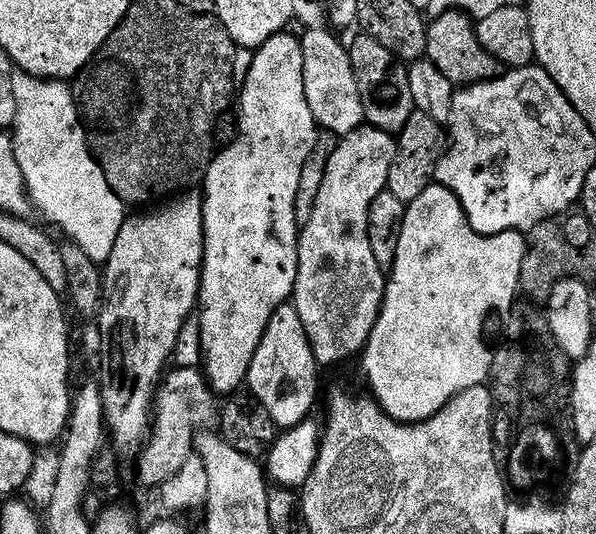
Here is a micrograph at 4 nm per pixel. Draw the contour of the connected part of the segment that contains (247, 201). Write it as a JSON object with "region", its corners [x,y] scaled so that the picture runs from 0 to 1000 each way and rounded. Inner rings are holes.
{"region":[[[477,62],[471,66],[460,66],[451,77],[445,77],[445,84],[433,90],[426,97],[428,103],[421,110],[421,127],[414,133],[414,150],[406,150],[404,155],[404,176],[398,185],[398,200],[401,193],[401,255],[376,279],[374,285],[362,288],[354,301],[354,315],[347,326],[347,333],[341,337],[337,345],[337,356],[341,361],[341,511],[334,519],[334,564],[331,569],[331,582],[336,590],[337,599],[337,650],[339,650],[339,693],[347,704],[347,715],[354,721],[354,730],[361,734],[362,742],[381,743],[389,736],[399,734],[403,727],[413,719],[414,700],[418,699],[418,684],[424,684],[424,661],[431,661],[431,646],[438,646],[438,631],[445,631],[445,616],[451,609],[451,601],[458,594],[458,586],[466,575],[477,573],[493,554],[495,536],[498,534],[498,496],[502,494],[502,442],[505,429],[498,421],[498,399],[495,397],[495,386],[498,384],[498,346],[505,346],[505,316],[512,316],[512,301],[518,294],[518,287],[525,287],[525,272],[532,264],[532,257],[537,247],[532,243],[532,232],[525,212],[518,204],[518,189],[512,182],[512,107],[508,105],[508,82],[500,71],[495,73],[488,67],[488,62]]]}

